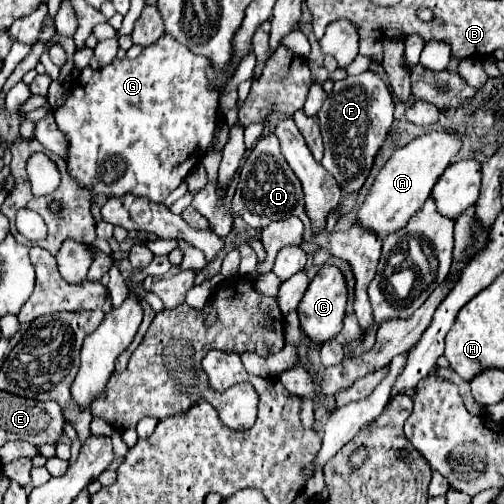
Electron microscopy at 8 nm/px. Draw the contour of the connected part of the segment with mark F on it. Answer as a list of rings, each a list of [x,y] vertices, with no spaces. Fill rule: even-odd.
[[[366,71],[356,77],[346,77],[344,81],[336,81],[334,89],[328,97],[328,103],[318,111],[320,133],[324,139],[324,157],[322,167],[338,181],[340,189],[346,193],[356,193],[364,185],[372,161],[380,151],[394,115],[392,93],[380,75]]]

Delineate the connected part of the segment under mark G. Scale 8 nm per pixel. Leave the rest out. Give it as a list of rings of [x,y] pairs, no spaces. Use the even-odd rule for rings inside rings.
[[[164,33],[136,59],[114,59],[102,69],[82,69],[66,101],[52,111],[58,129],[66,135],[66,167],[92,195],[122,197],[126,193],[162,203],[206,155],[216,127],[218,93],[208,87],[208,59],[194,55],[188,47]]]

